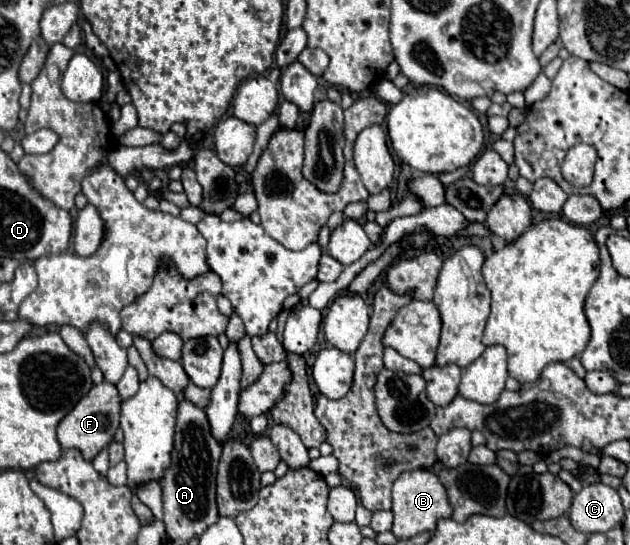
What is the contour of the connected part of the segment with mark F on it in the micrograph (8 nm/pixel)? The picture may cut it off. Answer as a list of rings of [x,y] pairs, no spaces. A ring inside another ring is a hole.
[[[103,381],[99,385],[93,385],[91,391],[73,407],[71,413],[65,415],[65,419],[57,427],[57,439],[63,449],[79,449],[87,461],[91,461],[107,443],[113,439],[115,431],[119,429],[119,391],[115,385]]]

